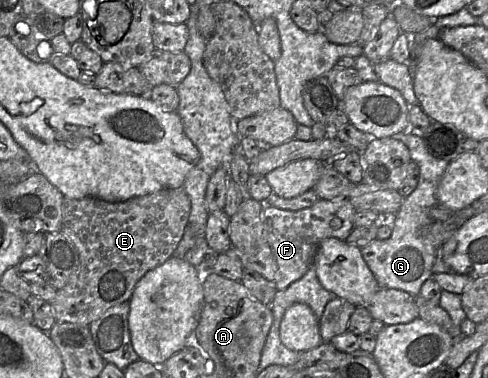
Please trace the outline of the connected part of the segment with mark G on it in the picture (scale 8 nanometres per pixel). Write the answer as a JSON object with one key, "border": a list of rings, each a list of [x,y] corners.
{"border":[[[400,132],[391,137],[407,146],[411,161],[419,166],[418,185],[410,195],[404,198],[396,215],[387,215],[392,227],[391,236],[385,240],[377,238],[372,240],[361,248],[361,253],[381,288],[398,289],[417,297],[420,295],[423,283],[432,278],[432,267],[438,249],[430,243],[423,242],[422,229],[432,222],[428,211],[437,205],[436,190],[449,162],[433,157],[428,152],[423,137],[410,132]]]}

